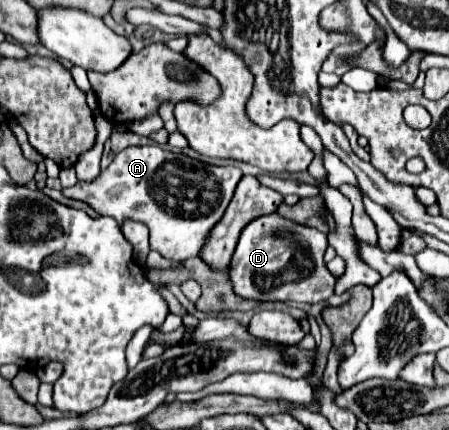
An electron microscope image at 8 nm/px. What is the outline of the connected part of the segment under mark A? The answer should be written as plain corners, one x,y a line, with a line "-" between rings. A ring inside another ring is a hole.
129,146
93,182
77,182
71,188
63,188
63,194
87,202
101,216
115,218
119,226
125,220
143,222
151,232
151,250
185,262
199,256
211,226
223,218
225,202
231,202
239,178
241,172
235,166
203,164
159,146

